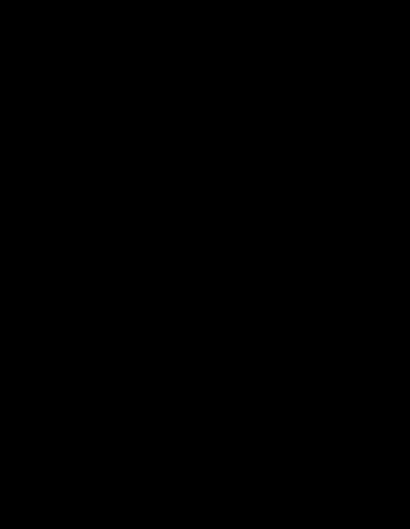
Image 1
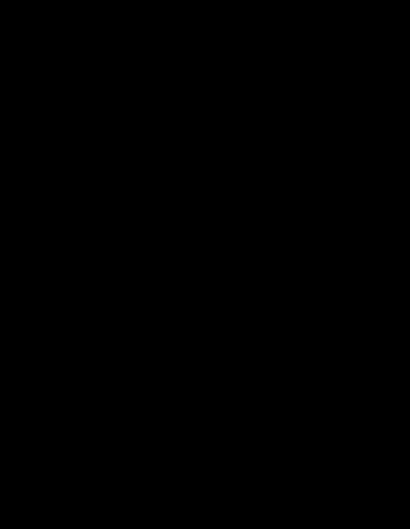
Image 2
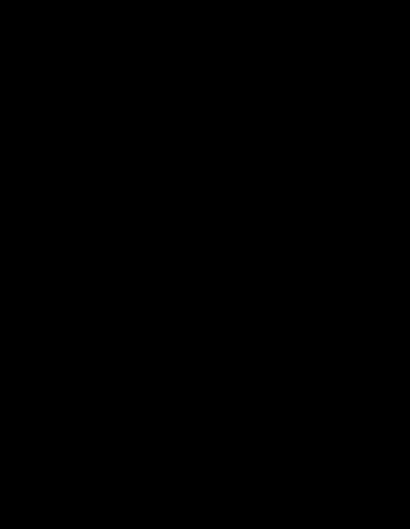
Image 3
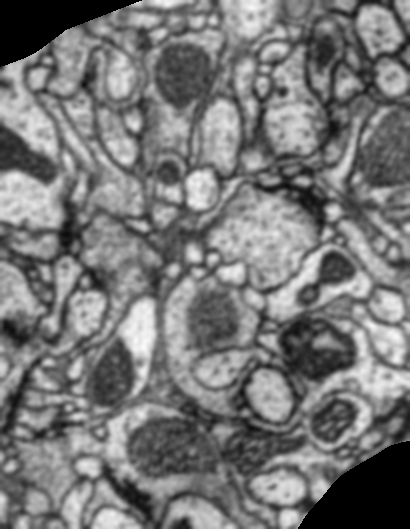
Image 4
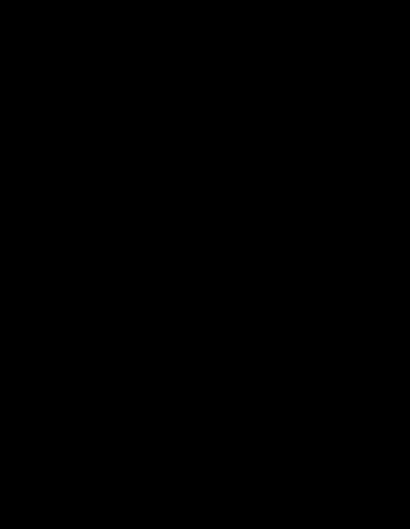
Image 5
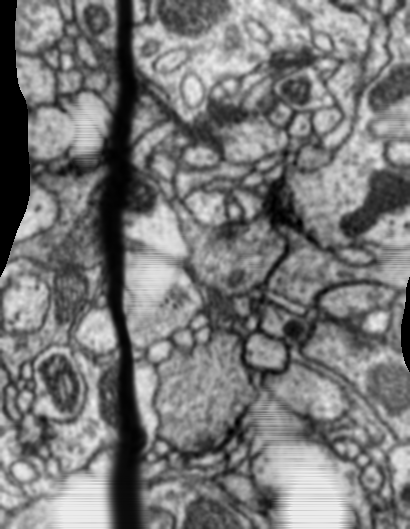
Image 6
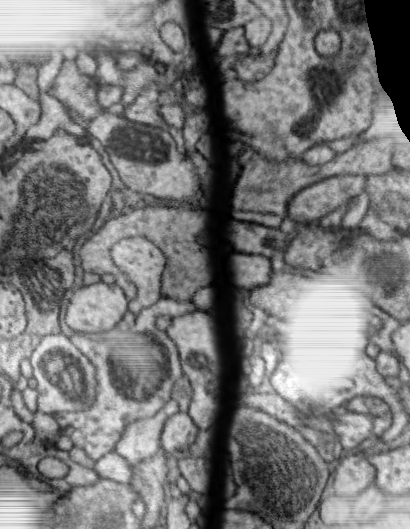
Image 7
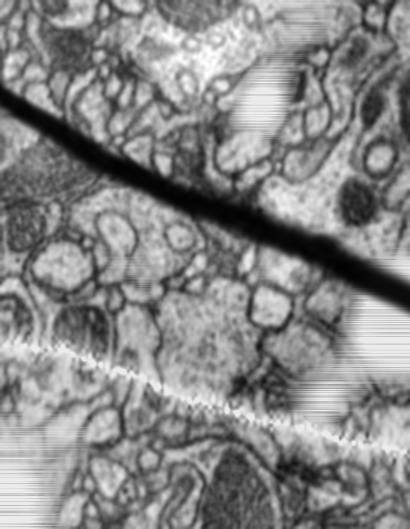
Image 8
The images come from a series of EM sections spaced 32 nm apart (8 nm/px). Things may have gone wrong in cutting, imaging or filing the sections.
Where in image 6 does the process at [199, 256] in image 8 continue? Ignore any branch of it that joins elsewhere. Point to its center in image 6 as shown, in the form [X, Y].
[200, 321]

